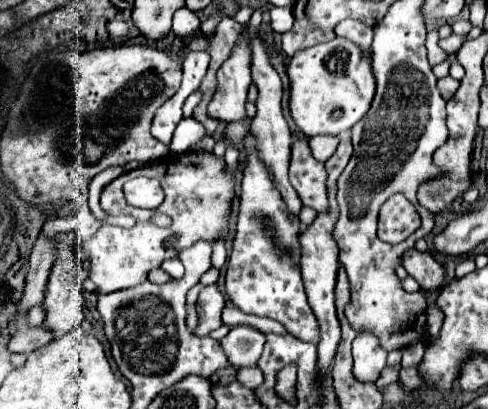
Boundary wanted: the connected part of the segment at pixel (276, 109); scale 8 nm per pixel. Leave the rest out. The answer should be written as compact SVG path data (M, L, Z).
M260 40L252 42L252 80L256 82L258 86L258 100L256 100L256 116L252 118L252 134L256 138L256 148L258 148L258 156L260 160L264 162L266 170L270 172L276 188L280 190L282 194L282 200L286 202L288 206L288 212L298 216L300 214L300 208L302 208L302 202L296 194L296 190L292 188L292 184L288 182L288 164L290 164L290 148L292 148L292 134L290 134L290 128L286 124L286 118L282 114L282 82L280 82L280 76L278 72L272 68L270 60L268 60L268 54L262 46Z

